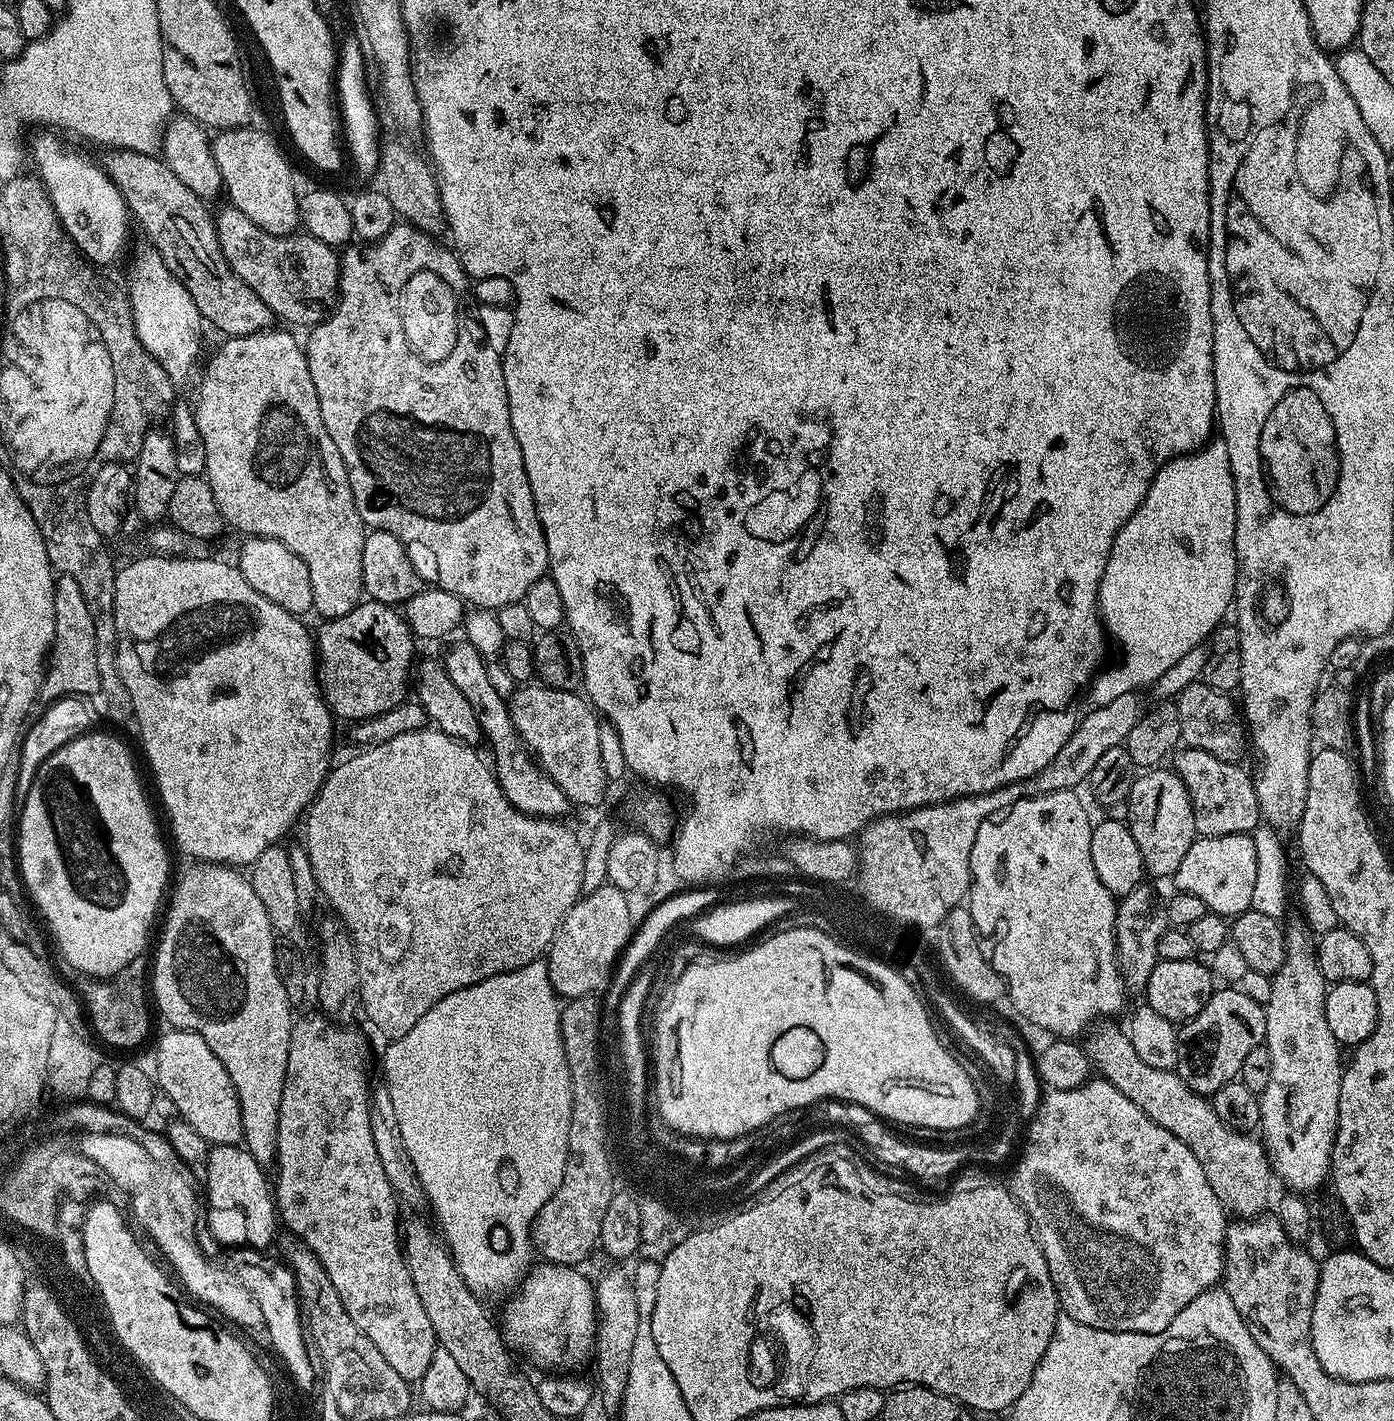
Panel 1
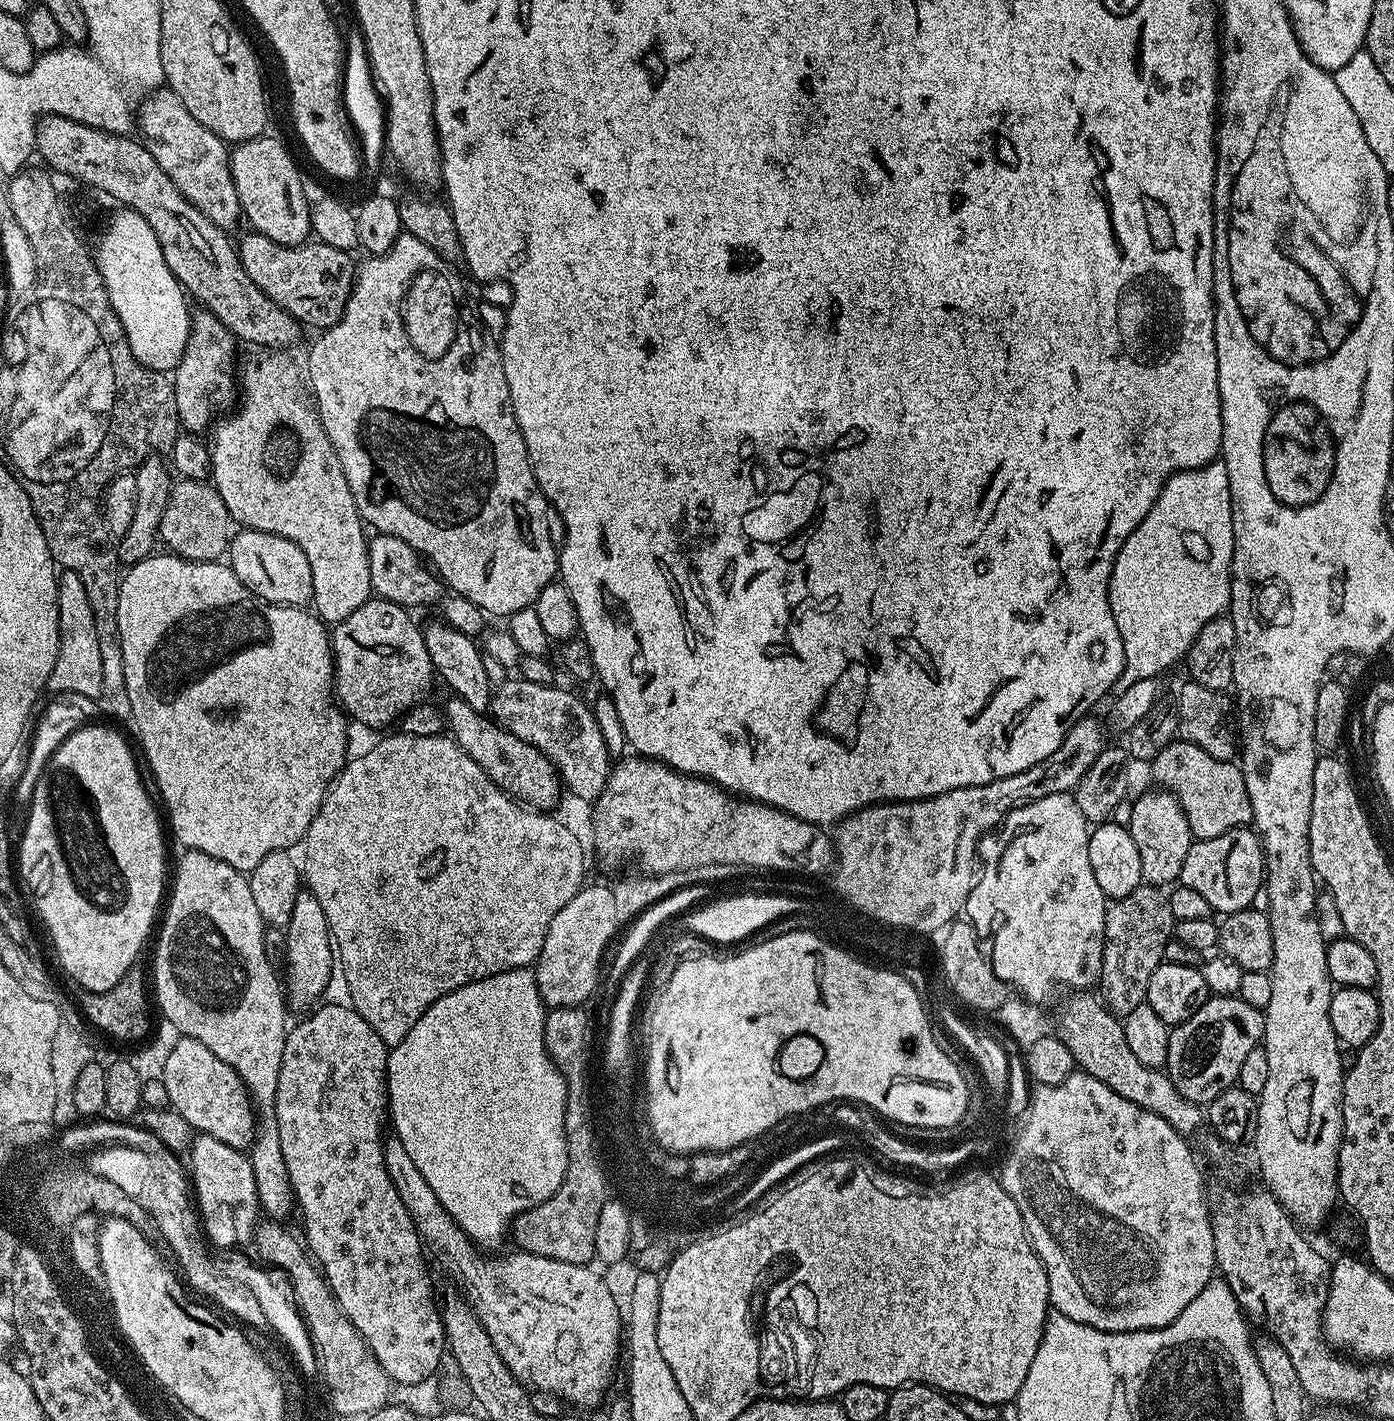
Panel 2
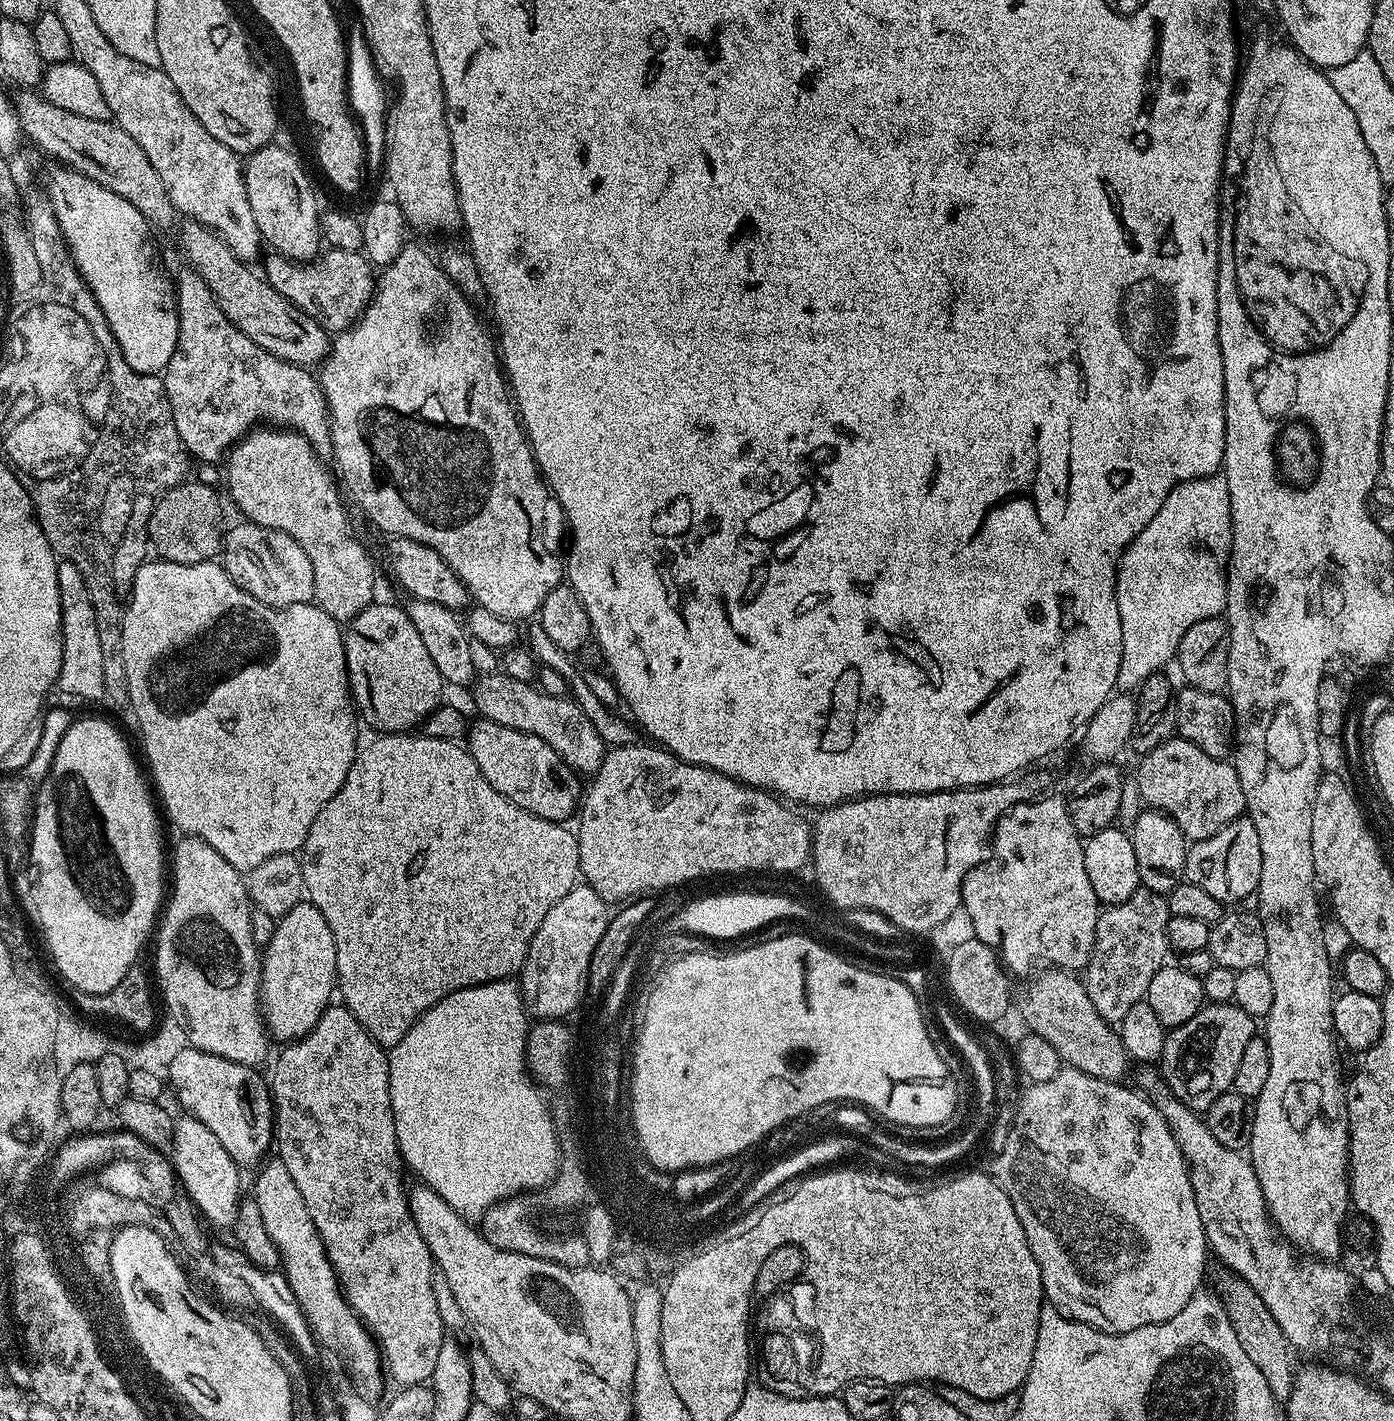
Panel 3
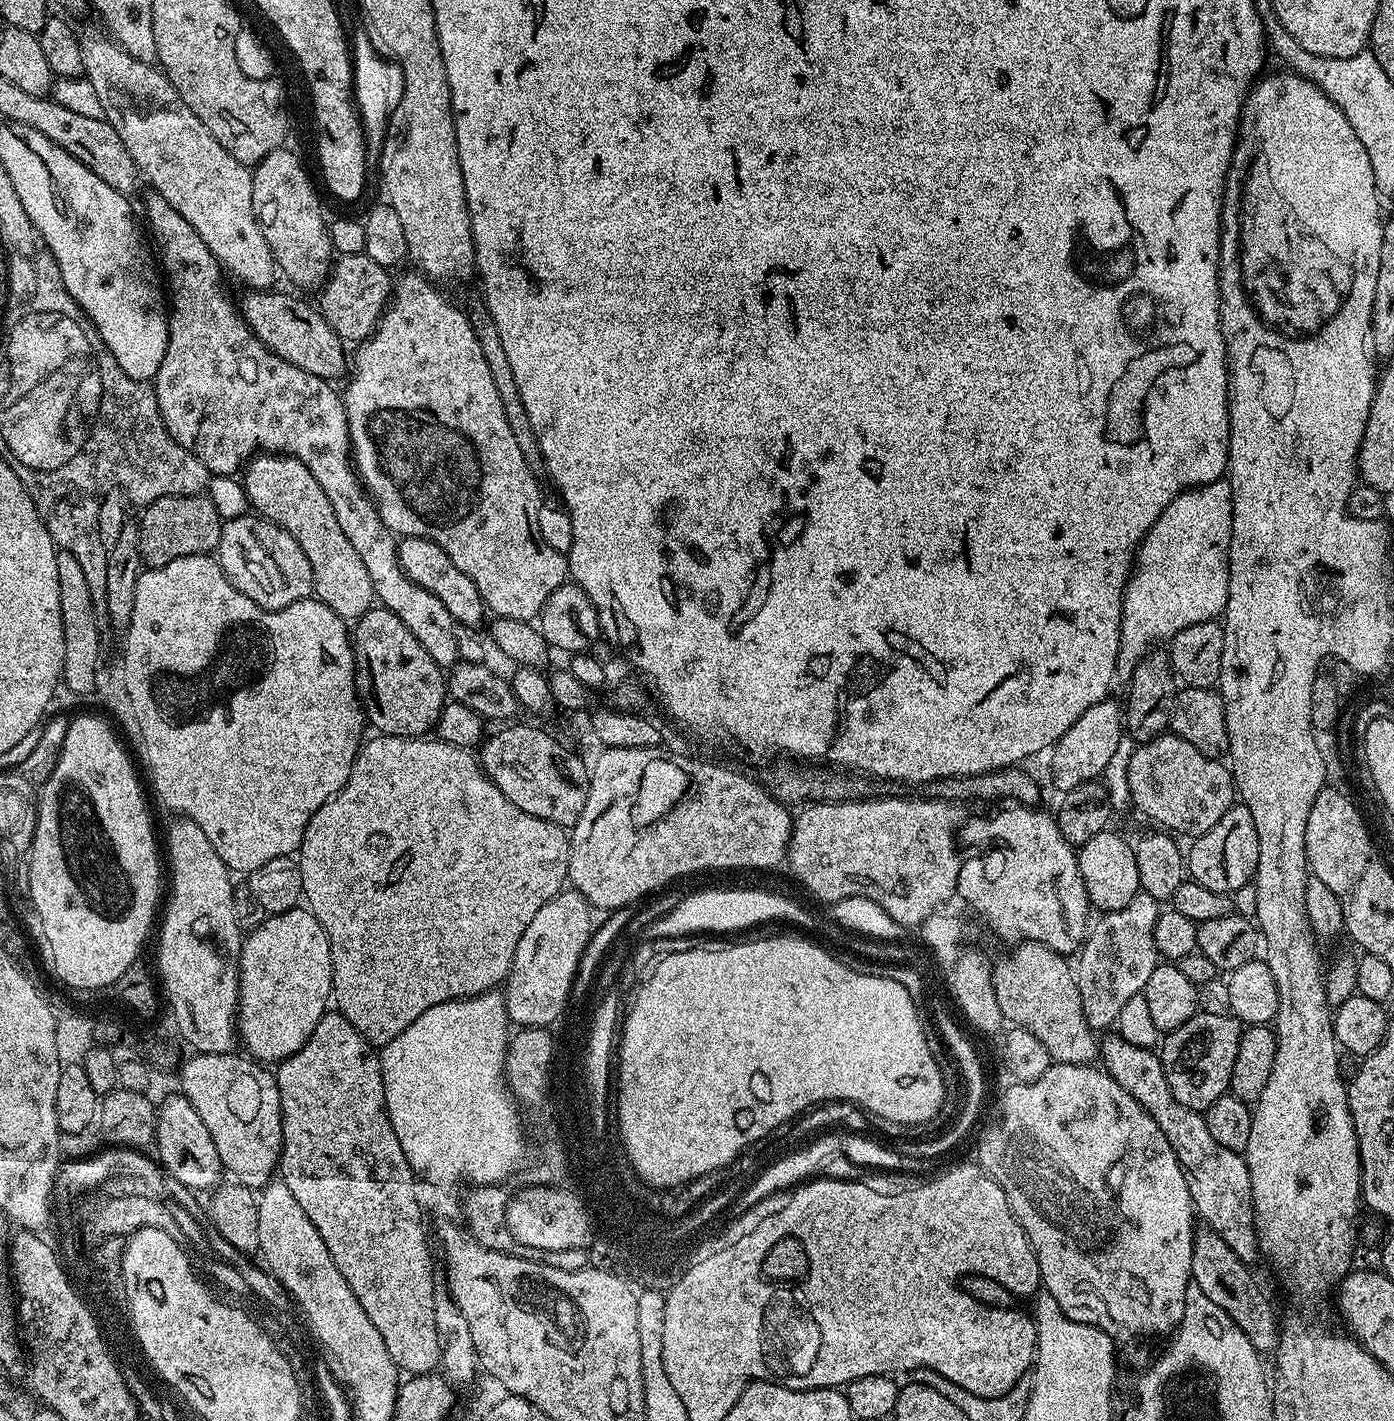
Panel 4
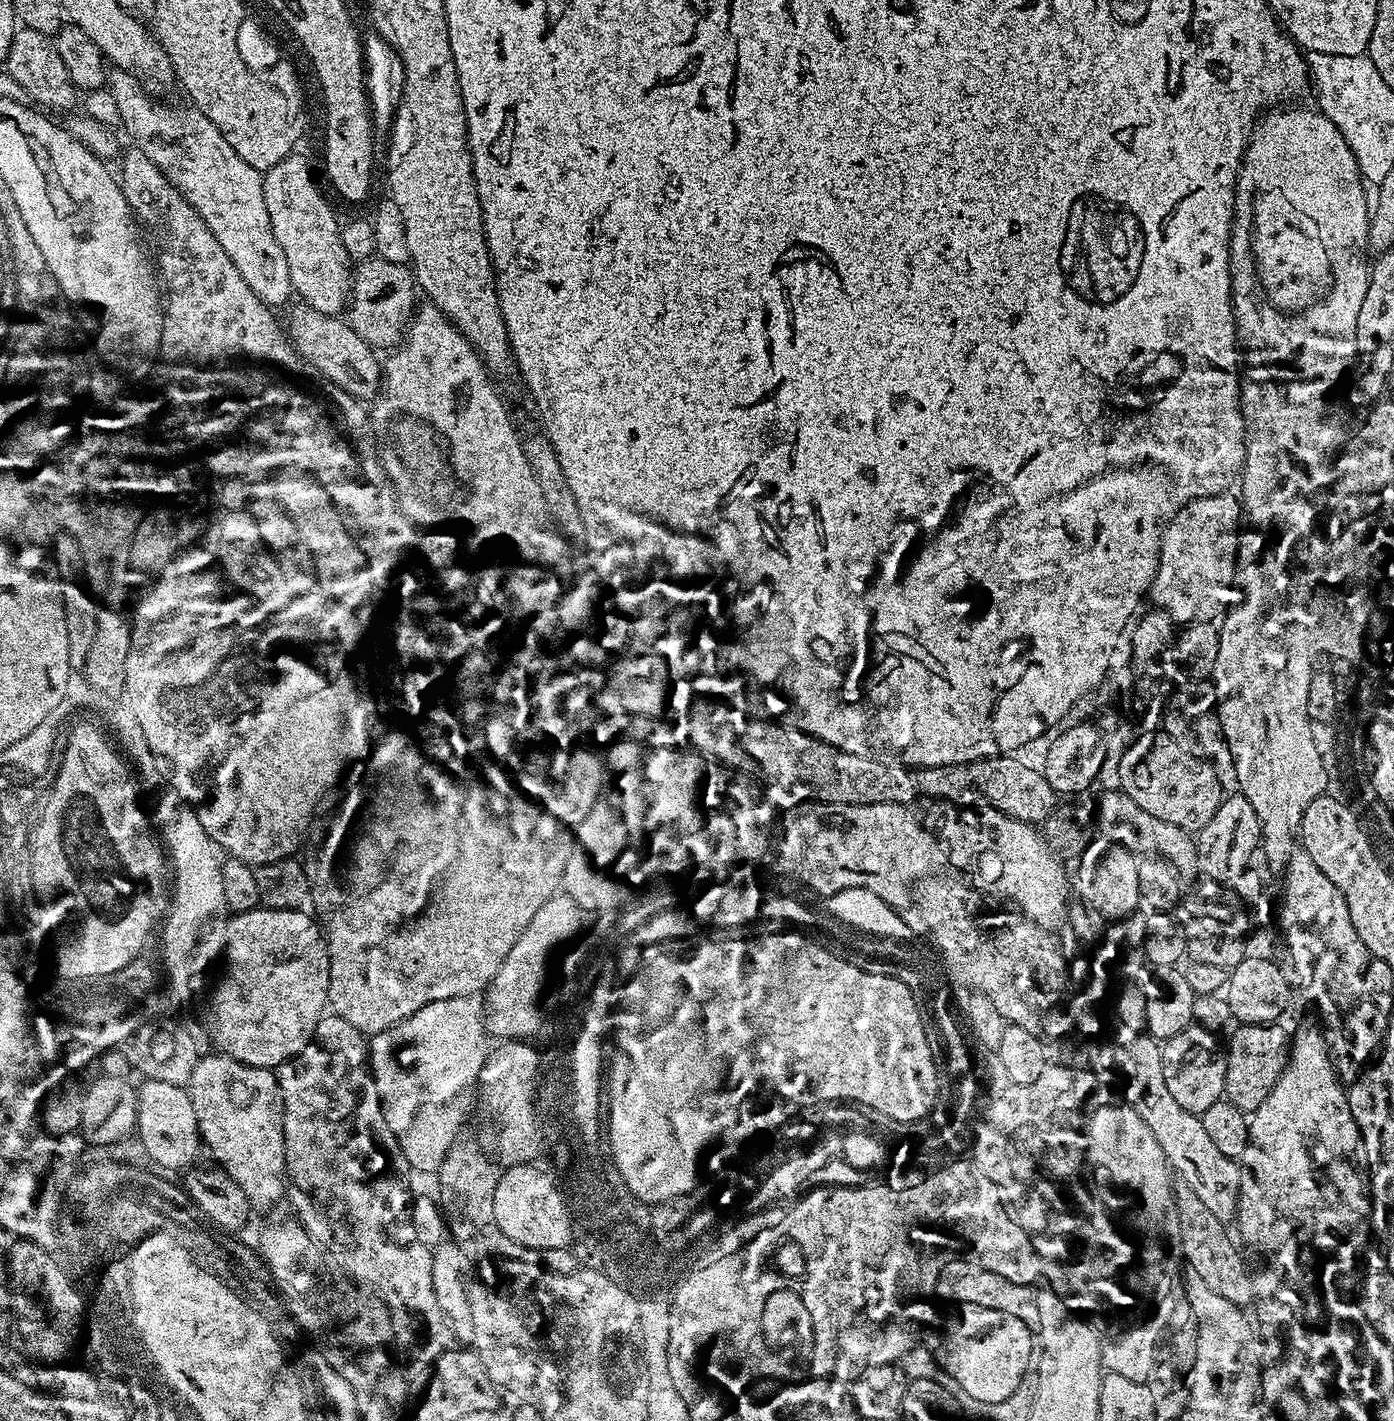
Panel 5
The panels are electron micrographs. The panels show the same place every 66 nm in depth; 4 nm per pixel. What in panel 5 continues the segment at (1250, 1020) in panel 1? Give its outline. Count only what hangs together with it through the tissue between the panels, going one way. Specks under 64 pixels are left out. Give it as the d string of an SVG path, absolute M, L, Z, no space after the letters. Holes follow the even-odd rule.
M1194 1022L1186 1030L1174 1034L1174 1038L1160 1044L1162 1074L1166 1078L1166 1086L1174 1097L1174 1102L1178 1102L1182 1110L1199 1114L1214 1106L1214 1102L1224 1096L1228 1054L1219 1038L1215 1031Z

